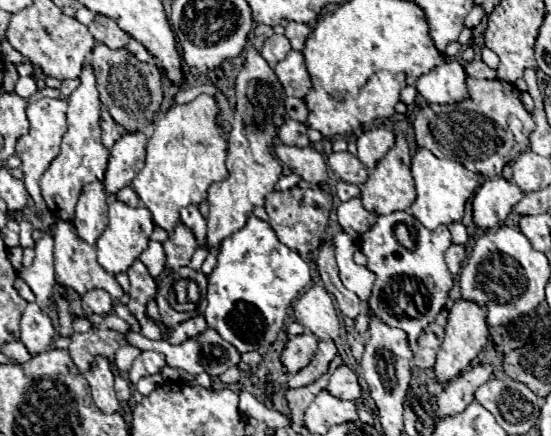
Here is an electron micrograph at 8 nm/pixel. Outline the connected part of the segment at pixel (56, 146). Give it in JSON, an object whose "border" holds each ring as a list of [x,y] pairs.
{"border":[[[42,98],[42,100],[30,102],[28,108],[26,108],[26,114],[28,114],[28,120],[30,120],[30,132],[28,132],[28,136],[22,136],[22,138],[16,142],[16,154],[20,156],[20,160],[22,160],[22,170],[24,170],[24,184],[26,184],[26,190],[30,192],[30,196],[32,196],[34,202],[36,202],[36,208],[38,208],[38,212],[40,212],[40,218],[42,218],[42,222],[44,222],[46,232],[50,232],[50,224],[54,222],[54,218],[52,218],[50,212],[46,210],[46,204],[44,204],[44,200],[42,200],[42,196],[40,196],[38,180],[40,180],[40,176],[46,172],[46,168],[50,166],[50,162],[60,154],[60,140],[62,140],[62,136],[64,136],[66,130],[68,130],[66,108],[68,108],[68,102],[62,100],[62,98]]]}

